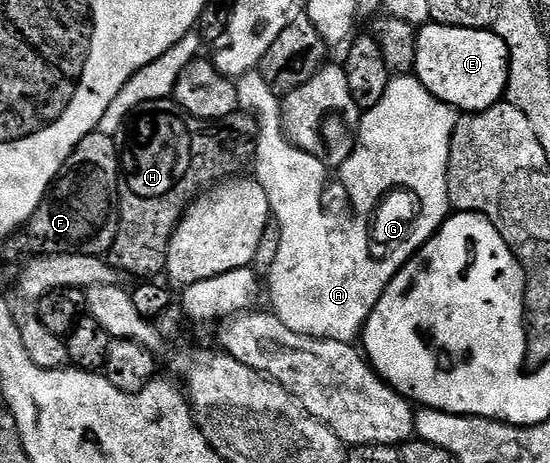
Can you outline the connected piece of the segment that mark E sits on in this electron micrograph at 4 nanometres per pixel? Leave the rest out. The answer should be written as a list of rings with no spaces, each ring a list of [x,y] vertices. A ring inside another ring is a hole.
[[[429,22],[417,28],[416,59],[413,74],[440,101],[459,113],[483,111],[503,102],[506,82],[510,79],[510,51],[506,42],[493,29],[481,27],[449,27],[443,23]]]

